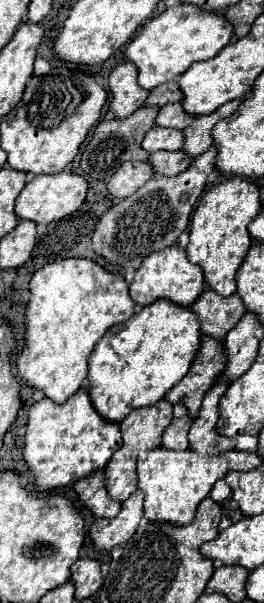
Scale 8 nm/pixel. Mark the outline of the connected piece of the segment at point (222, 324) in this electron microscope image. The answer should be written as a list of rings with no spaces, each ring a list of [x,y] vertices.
[[[206,289],[196,299],[196,303],[190,305],[190,309],[196,315],[200,315],[200,321],[202,321],[200,331],[206,335],[212,335],[216,339],[226,337],[226,333],[246,313],[246,305],[238,293],[232,293],[230,297],[222,297],[212,289]]]

